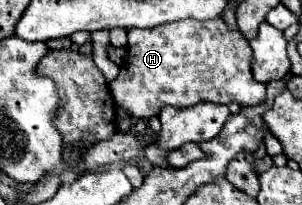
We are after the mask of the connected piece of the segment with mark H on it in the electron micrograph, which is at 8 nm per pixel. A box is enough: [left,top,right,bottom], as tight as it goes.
[108,17,266,119]

